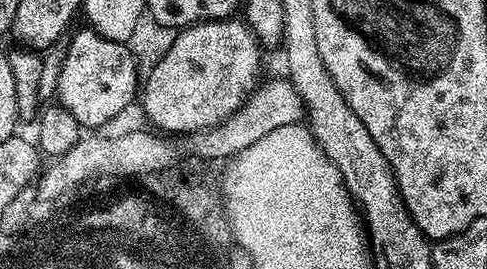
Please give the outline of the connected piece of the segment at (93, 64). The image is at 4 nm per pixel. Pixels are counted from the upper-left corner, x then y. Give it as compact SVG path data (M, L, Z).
M85 26L82 27L82 32L77 32L69 40L69 49L65 52L65 61L61 64L61 73L57 76L57 96L56 99L62 106L64 106L68 112L75 118L75 122L81 124L82 129L90 130L103 126L104 123L114 123L117 120L116 116L128 106L129 103L134 103L135 100L135 84L133 88L133 56L129 53L130 45L128 43L120 44L114 40L108 40L99 35L99 33L93 31L92 28Z

